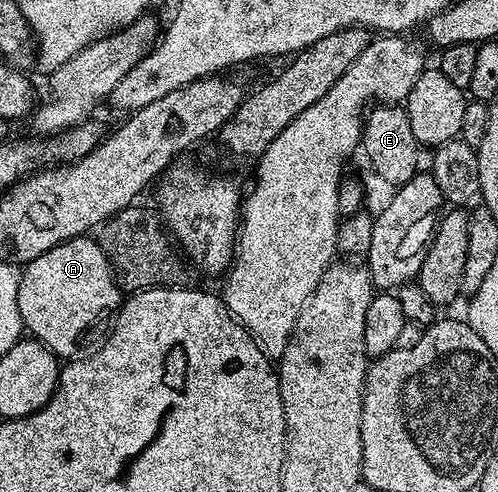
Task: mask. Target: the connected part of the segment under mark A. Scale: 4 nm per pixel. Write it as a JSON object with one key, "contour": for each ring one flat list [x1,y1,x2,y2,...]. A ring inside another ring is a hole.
{"contour":[[86,235,75,236,72,240,61,242,45,254,33,258,22,265,17,290,17,310,21,310,21,322,24,329,34,339,40,340,49,351,60,358,71,358,76,355,75,339,102,314,106,308,118,309,121,303,121,289,115,283,115,275,111,273,109,262,100,250,94,238]]}

